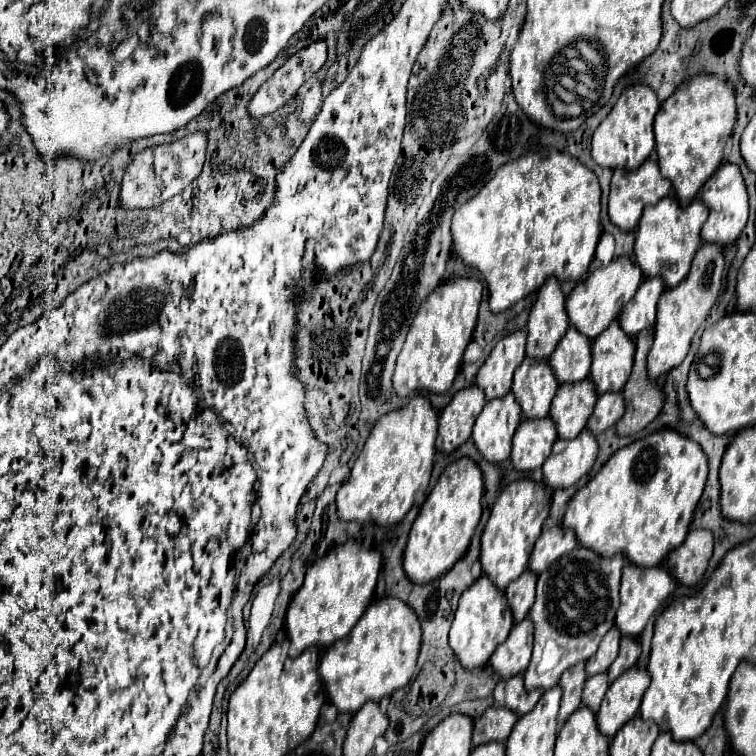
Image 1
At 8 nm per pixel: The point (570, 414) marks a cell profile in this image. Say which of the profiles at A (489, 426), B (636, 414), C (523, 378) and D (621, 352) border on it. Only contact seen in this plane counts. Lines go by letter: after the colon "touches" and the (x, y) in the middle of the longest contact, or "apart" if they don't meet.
A: apart
B: apart
C: touches (553, 399)
D: touches (594, 385)

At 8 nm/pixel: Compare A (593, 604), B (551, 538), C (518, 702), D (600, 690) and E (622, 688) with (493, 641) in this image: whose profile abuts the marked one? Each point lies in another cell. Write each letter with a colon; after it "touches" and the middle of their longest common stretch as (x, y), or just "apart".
A: apart
B: apart
C: apart
D: apart
E: apart

